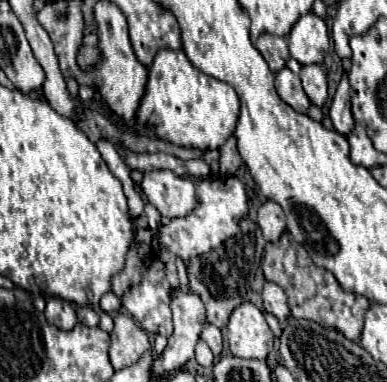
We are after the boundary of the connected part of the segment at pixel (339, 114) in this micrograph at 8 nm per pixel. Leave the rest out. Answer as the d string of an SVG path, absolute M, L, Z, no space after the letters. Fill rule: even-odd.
M346 74L338 84L338 90L332 98L332 106L330 106L328 116L330 116L332 126L338 134L348 136L354 130L354 118L352 118L352 112L350 112L350 86L348 86L348 80L346 80Z

